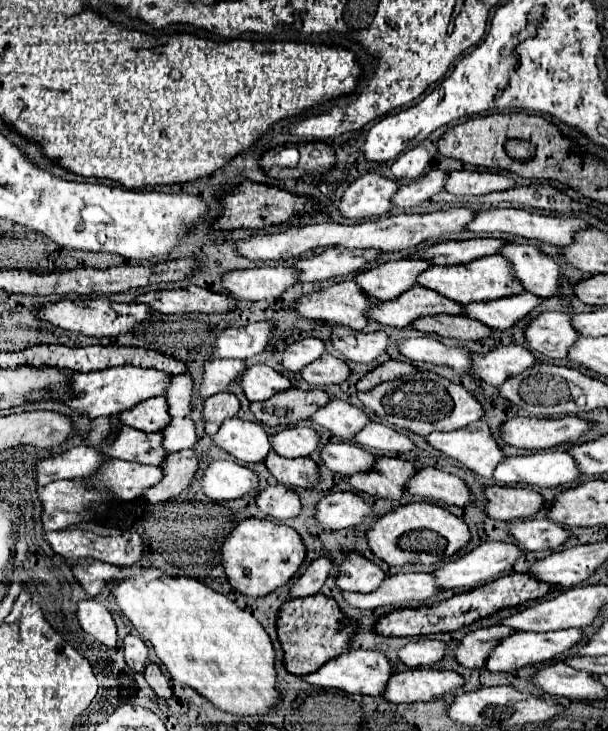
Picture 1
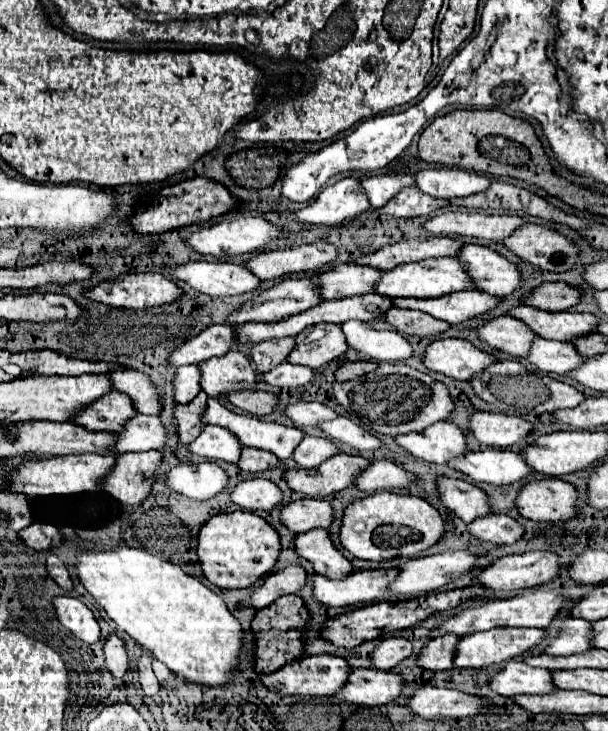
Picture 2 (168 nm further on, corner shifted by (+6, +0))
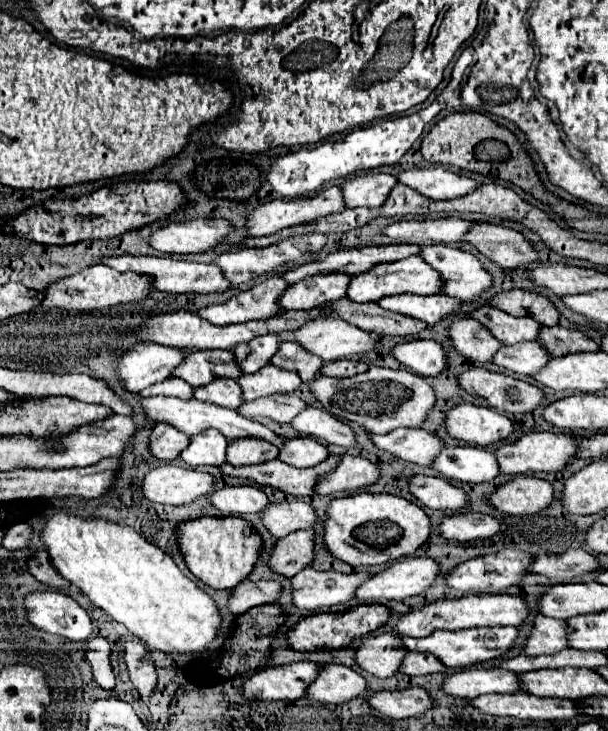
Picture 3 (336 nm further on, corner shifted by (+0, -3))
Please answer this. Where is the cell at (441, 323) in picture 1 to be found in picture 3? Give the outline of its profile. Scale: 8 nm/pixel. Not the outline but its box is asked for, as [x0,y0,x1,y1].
[327,299,425,337]

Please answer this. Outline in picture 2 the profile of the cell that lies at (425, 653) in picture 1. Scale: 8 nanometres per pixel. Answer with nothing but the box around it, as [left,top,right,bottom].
[371,636,413,670]

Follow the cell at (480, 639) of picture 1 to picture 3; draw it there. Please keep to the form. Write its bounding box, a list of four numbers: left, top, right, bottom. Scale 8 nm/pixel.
[399,651,445,675]

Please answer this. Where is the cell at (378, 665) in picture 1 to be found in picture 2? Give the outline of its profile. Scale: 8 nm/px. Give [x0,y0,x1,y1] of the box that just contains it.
[259,654,351,696]

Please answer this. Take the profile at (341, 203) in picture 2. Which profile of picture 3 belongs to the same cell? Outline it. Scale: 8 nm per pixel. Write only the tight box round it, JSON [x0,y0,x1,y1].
[249,187,345,235]

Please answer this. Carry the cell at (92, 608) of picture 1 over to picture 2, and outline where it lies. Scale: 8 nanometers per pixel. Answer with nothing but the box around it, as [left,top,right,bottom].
[53,596,99,644]

